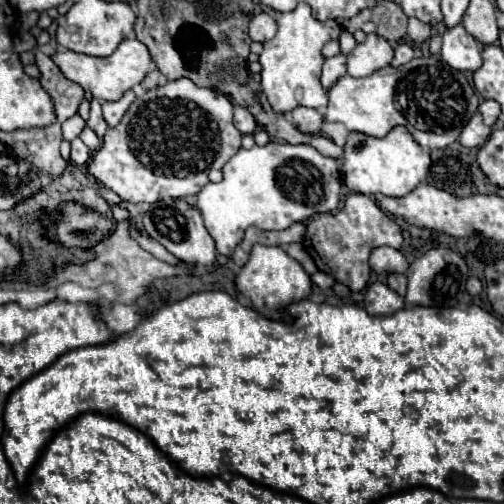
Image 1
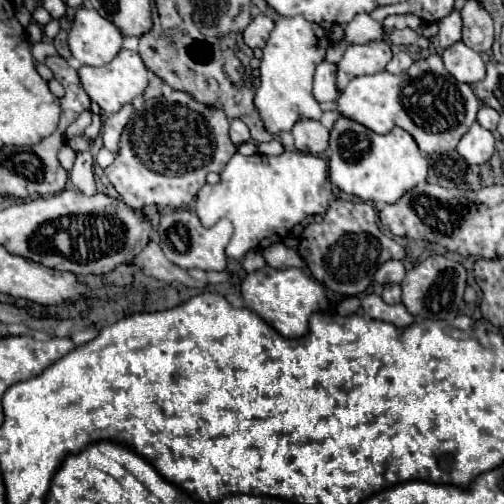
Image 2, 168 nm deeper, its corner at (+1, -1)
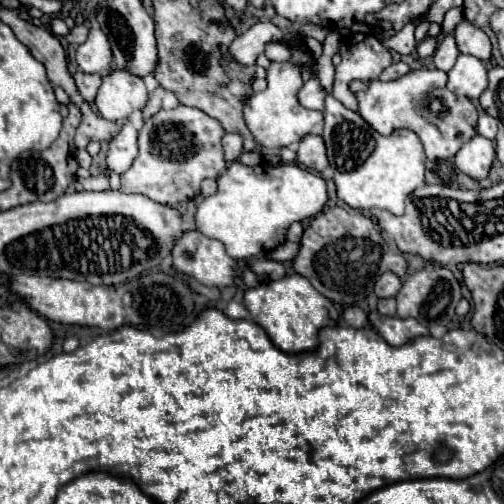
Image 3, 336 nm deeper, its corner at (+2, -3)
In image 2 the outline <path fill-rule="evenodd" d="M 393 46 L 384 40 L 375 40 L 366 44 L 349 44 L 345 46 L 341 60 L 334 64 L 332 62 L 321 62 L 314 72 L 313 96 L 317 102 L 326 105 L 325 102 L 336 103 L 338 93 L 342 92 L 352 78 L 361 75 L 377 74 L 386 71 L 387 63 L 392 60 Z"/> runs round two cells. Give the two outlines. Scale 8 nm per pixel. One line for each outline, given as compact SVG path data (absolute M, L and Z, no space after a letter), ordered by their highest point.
M384 40L346 45L341 60L336 64L338 93L343 91L352 78L386 71L387 63L392 60L393 52L393 46Z
M321 62L314 72L313 96L317 102L326 105L325 102L336 103L338 91L336 86L337 66L332 62Z

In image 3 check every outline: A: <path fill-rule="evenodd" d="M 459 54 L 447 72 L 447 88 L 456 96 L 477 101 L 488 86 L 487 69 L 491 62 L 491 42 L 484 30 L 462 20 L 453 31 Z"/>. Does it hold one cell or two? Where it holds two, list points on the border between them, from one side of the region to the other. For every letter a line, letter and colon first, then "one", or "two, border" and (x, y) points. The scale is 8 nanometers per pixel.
A: two, border (461, 53), (473, 55), (487, 64)

